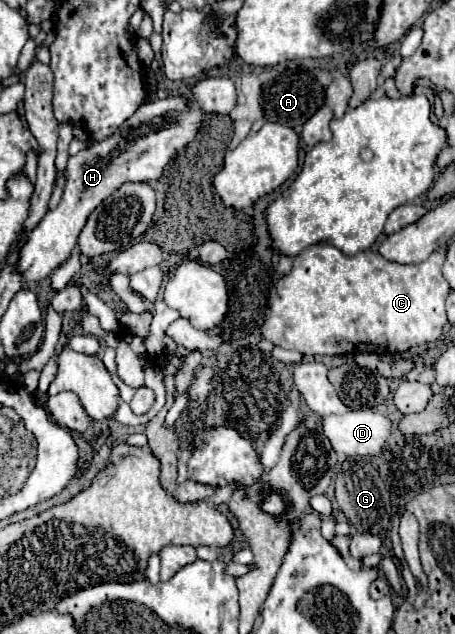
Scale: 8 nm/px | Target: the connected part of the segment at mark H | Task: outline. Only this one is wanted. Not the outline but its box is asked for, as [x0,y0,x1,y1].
[17,97,201,281]

